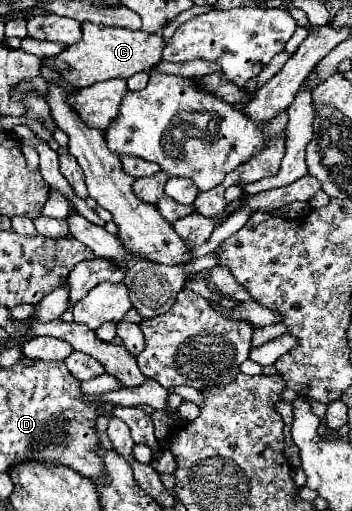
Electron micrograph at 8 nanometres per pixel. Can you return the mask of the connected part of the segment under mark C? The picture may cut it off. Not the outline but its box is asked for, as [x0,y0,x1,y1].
[58,23,166,87]

